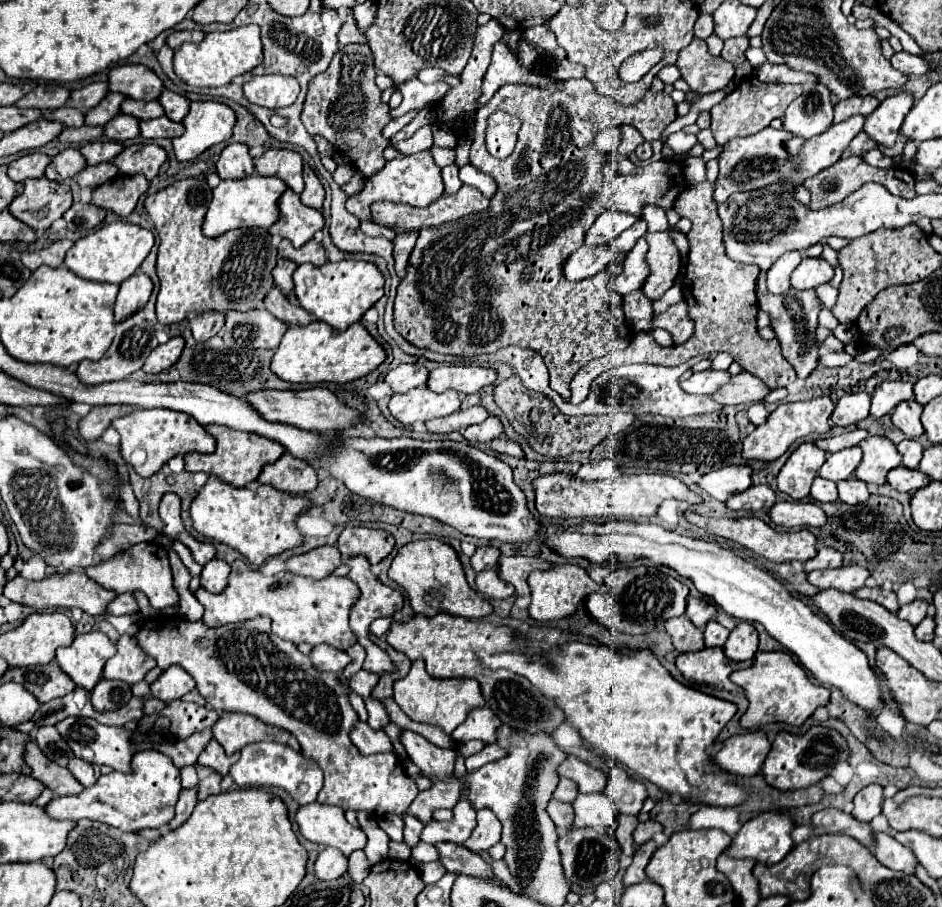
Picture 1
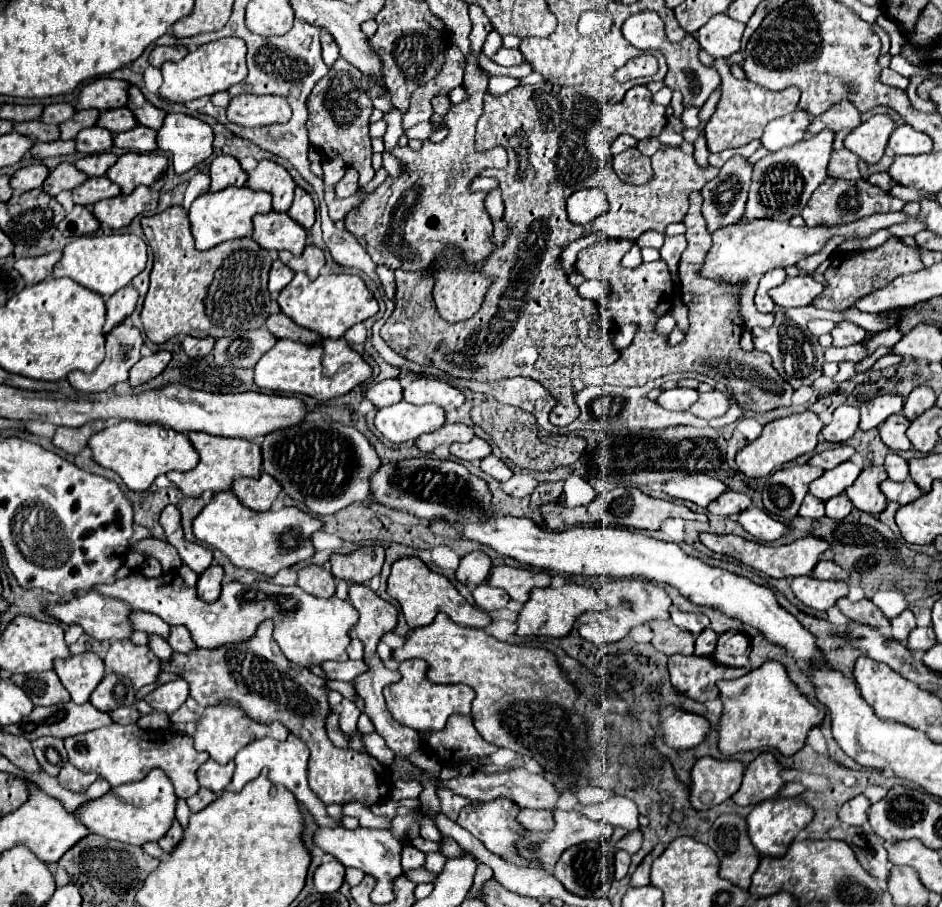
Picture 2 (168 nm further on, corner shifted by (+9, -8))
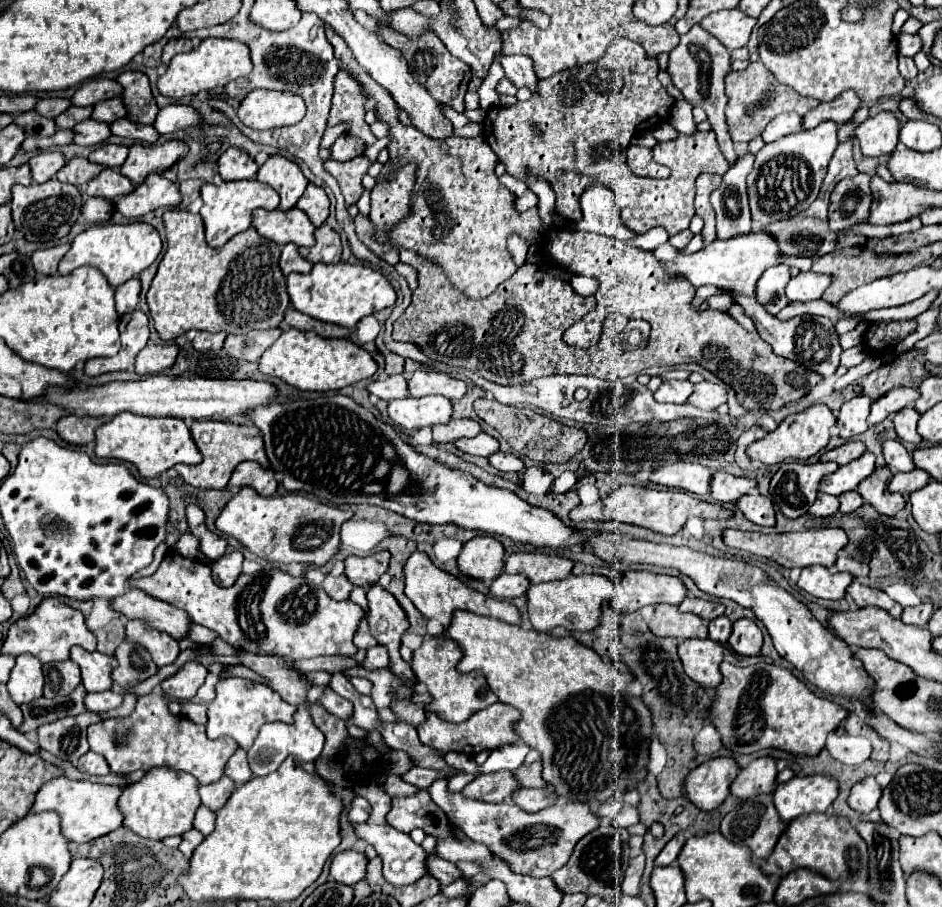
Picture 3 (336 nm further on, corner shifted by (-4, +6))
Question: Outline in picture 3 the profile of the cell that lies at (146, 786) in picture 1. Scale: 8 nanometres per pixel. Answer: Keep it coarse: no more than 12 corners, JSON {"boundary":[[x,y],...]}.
{"boundary":[[154,768],[126,786],[124,826],[150,840],[192,830],[192,774]]}

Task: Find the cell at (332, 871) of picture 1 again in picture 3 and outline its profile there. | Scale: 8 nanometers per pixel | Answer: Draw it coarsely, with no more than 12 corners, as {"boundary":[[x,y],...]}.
{"boundary":[[346,850],[334,856],[330,874],[354,886],[366,878],[366,854]]}

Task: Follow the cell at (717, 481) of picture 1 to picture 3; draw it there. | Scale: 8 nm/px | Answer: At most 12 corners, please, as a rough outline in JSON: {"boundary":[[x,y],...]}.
{"boundary":[[668,464],[650,474],[652,484],[708,494],[712,470]]}

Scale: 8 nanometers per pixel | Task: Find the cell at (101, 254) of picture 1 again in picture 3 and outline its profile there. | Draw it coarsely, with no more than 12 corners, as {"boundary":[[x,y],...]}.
{"boundary":[[144,222],[80,232],[60,274],[102,270],[116,288],[146,270],[162,240]]}

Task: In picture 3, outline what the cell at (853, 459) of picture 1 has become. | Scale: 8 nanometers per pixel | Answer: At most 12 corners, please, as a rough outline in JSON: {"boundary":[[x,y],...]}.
{"boundary":[[874,454],[840,466],[820,492],[840,496],[874,472]]}

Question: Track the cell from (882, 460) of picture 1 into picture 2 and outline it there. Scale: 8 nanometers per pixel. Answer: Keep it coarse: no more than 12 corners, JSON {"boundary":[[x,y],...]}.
{"boundary":[[867,466],[845,490],[855,508],[877,516],[887,506],[883,466]]}

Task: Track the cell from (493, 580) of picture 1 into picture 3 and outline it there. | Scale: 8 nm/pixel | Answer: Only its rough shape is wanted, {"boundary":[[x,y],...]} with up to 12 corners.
{"boundary":[[500,574],[490,594],[498,600],[518,598],[528,590],[526,576]]}

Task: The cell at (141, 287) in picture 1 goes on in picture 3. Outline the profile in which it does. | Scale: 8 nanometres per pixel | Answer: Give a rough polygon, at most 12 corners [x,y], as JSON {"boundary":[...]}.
{"boundary":[[132,278],[114,290],[116,312],[132,312],[140,296],[140,280]]}

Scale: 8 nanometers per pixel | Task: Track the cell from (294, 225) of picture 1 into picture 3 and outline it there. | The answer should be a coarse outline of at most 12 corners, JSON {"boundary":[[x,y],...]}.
{"boundary":[[298,208],[254,210],[252,226],[276,244],[314,246],[314,226]]}

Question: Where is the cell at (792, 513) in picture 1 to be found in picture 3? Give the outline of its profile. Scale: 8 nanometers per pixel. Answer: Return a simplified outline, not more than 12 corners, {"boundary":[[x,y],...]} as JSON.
{"boundary":[[758,492],[744,494],[736,508],[758,526],[774,526],[772,502]]}

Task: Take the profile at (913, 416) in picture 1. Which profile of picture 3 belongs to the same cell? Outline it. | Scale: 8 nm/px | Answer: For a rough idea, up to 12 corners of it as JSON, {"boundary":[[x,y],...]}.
{"boundary":[[910,406],[894,418],[900,440],[920,444],[916,422],[920,414]]}

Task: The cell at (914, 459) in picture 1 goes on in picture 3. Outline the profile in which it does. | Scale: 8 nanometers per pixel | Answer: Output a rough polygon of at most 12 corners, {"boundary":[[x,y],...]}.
{"boundary":[[898,440],[882,444],[886,464],[898,472],[916,468]]}

